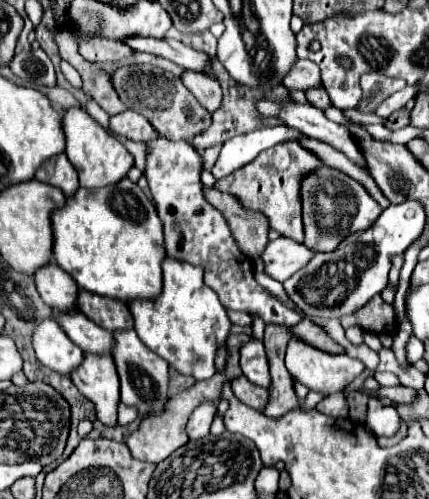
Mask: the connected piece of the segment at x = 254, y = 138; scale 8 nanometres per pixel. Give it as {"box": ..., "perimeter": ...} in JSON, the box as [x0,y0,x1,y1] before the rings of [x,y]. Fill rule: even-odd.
{"box":[211,126,301,180],"perimeter":[[[273,126],[273,128],[257,128],[251,134],[229,138],[223,144],[221,156],[215,162],[211,172],[217,180],[225,178],[231,172],[235,172],[237,168],[255,160],[259,152],[263,152],[279,142],[285,142],[285,140],[297,140],[299,134],[301,132],[295,132],[293,128],[287,128],[287,126]]]}

